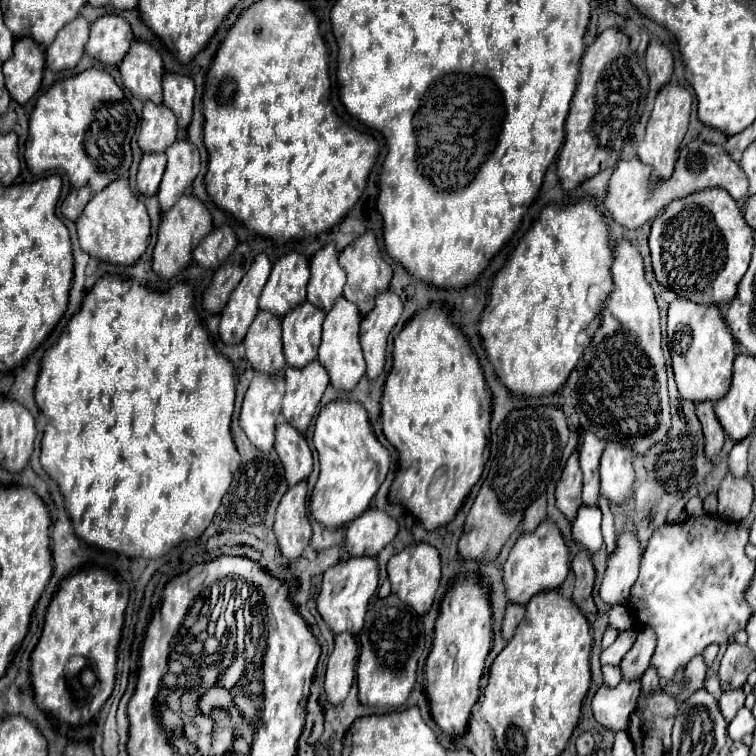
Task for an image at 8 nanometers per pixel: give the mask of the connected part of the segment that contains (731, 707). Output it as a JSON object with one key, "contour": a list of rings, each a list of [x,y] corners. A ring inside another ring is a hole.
{"contour":[[[736,689],[736,691],[726,691],[720,701],[718,701],[718,707],[726,719],[726,723],[730,723],[734,719],[734,715],[738,713],[740,707],[744,707],[744,691],[742,689]]]}

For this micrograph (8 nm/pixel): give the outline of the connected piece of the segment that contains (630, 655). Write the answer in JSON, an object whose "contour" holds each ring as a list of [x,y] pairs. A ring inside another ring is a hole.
{"contour":[[[644,627],[642,631],[638,631],[638,639],[636,639],[634,647],[624,655],[624,659],[620,663],[620,671],[622,671],[622,679],[624,681],[640,679],[640,675],[650,665],[650,657],[654,653],[654,645],[656,645],[656,635],[654,635],[652,629]]]}

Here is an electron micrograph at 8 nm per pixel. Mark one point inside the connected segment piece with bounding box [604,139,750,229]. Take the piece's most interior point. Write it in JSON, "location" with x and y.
{"location":[629,198]}

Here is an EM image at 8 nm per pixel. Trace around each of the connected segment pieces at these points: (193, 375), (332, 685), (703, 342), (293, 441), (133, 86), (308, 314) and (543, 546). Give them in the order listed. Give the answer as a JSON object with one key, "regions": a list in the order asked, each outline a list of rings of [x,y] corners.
{"regions":[[[[112,275],[98,279],[98,283],[88,291],[82,309],[66,325],[58,343],[46,349],[40,363],[40,375],[34,387],[36,405],[46,417],[40,463],[44,471],[58,483],[66,511],[72,519],[74,533],[82,541],[106,551],[114,551],[118,555],[126,555],[130,559],[134,557],[158,559],[166,555],[172,547],[180,545],[182,541],[194,541],[206,531],[206,527],[212,523],[214,513],[222,503],[226,489],[230,487],[232,475],[240,467],[240,455],[230,435],[230,419],[234,413],[234,397],[236,397],[232,371],[234,371],[232,363],[216,351],[216,347],[208,337],[206,327],[202,325],[198,313],[194,311],[194,293],[190,285],[178,283],[170,291],[158,293],[138,285],[132,279],[120,279]]],[[[338,635],[336,647],[328,659],[324,691],[332,705],[340,705],[350,693],[354,681],[354,669],[358,659],[358,647],[352,635]]],[[[686,299],[672,301],[668,307],[668,349],[674,379],[684,399],[692,403],[718,401],[728,393],[736,347],[716,305],[698,305],[688,303]]],[[[288,423],[276,427],[276,453],[288,487],[294,487],[312,473],[312,451],[308,449],[306,439]]],[[[134,41],[132,51],[120,63],[124,87],[142,101],[162,103],[162,57],[146,41]]],[[[308,301],[292,309],[282,319],[282,343],[284,357],[290,367],[306,367],[316,361],[324,311],[316,309]]],[[[546,519],[534,533],[524,533],[516,545],[512,547],[506,563],[504,563],[504,587],[506,587],[506,597],[510,603],[516,605],[526,605],[532,595],[540,591],[554,591],[556,587],[562,585],[570,571],[568,565],[568,547],[566,541],[550,519]]]]}

